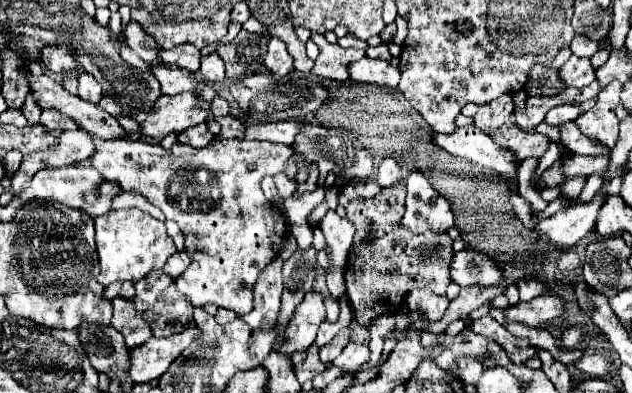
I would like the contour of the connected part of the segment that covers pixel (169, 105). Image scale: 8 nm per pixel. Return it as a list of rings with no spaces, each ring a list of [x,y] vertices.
[[[195,93],[179,95],[161,95],[145,115],[145,121],[139,123],[141,133],[151,141],[161,141],[169,133],[183,133],[195,123],[207,119],[207,111],[197,101]]]

